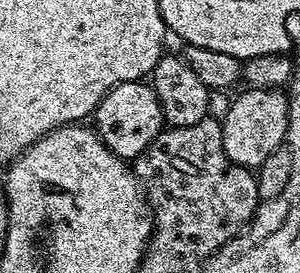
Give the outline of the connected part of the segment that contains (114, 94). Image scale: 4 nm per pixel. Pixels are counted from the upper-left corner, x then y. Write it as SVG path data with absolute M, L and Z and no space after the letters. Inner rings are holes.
M142 80L124 82L108 90L108 94L104 94L104 98L92 113L92 124L108 150L112 150L121 160L127 162L134 161L164 130L160 102L153 87Z

